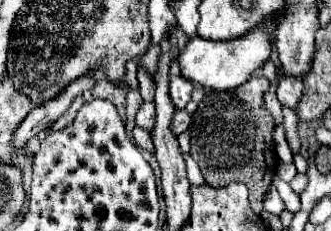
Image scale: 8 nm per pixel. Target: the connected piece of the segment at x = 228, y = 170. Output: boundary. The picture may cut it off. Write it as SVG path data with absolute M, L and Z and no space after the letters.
M254 75L250 81L232 91L210 91L198 105L190 129L190 155L198 163L206 183L212 189L220 189L234 181L244 183L250 191L250 205L256 207L258 215L262 213L264 195L268 193L278 167L272 141L274 119L262 99L268 87L270 81L266 77Z

